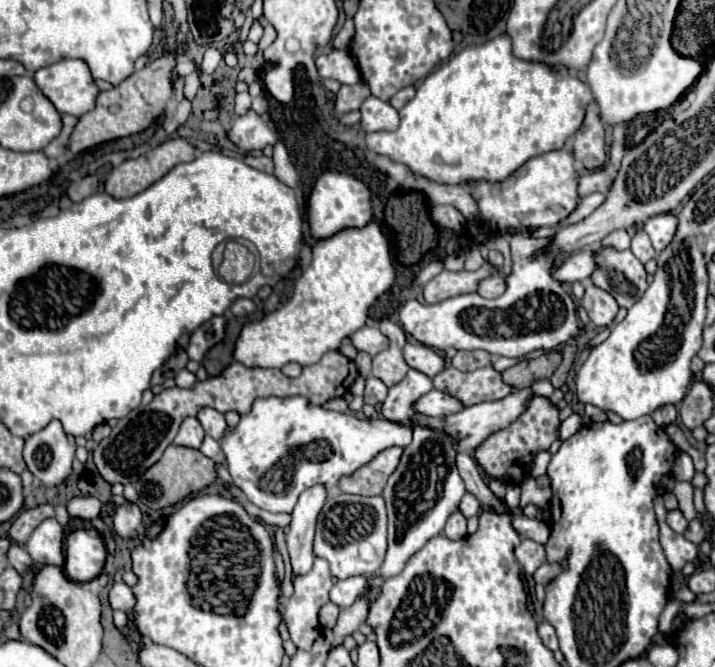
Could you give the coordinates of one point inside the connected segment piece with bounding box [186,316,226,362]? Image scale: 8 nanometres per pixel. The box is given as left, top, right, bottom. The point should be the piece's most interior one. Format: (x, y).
(210, 333)

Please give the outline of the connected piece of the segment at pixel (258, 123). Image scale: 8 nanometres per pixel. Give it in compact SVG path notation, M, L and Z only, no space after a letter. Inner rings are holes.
M252 108L242 114L234 116L234 122L228 130L228 138L242 150L264 150L266 146L274 146L278 142L276 128L256 114Z

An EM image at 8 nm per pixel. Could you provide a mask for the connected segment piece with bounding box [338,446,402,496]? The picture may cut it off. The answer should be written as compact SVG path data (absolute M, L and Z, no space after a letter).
M392 446L378 452L368 464L360 466L354 474L342 476L338 488L346 494L360 494L360 496L380 496L384 490L384 480L396 470L400 462L402 448Z

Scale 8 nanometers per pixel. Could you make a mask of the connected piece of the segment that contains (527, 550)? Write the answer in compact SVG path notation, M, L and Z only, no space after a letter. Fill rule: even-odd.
M522 540L516 548L516 558L524 570L526 576L534 574L536 568L540 568L546 562L546 552L542 544L536 544L534 540Z

